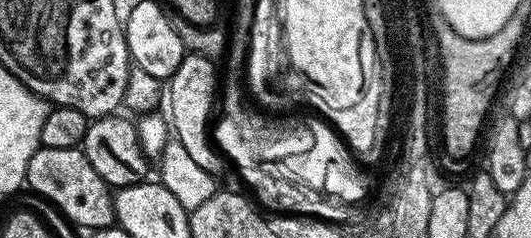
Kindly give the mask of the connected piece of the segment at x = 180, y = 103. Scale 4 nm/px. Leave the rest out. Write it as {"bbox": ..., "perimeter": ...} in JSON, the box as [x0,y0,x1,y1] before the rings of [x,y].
{"bbox":[159,54,227,177],"perimeter":[[[186,54],[179,69],[175,69],[175,73],[164,80],[159,111],[165,116],[165,123],[170,129],[172,138],[177,139],[179,145],[183,145],[183,149],[187,149],[191,161],[195,161],[195,165],[199,165],[199,169],[203,169],[208,175],[217,177],[220,176],[220,171],[227,167],[227,163],[211,142],[209,114],[215,111],[215,100],[219,95],[219,71],[213,67],[214,60]]]}

